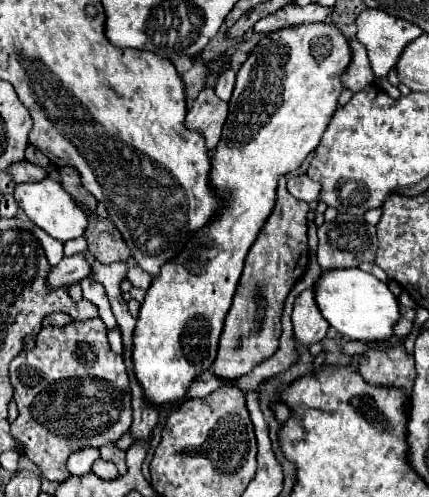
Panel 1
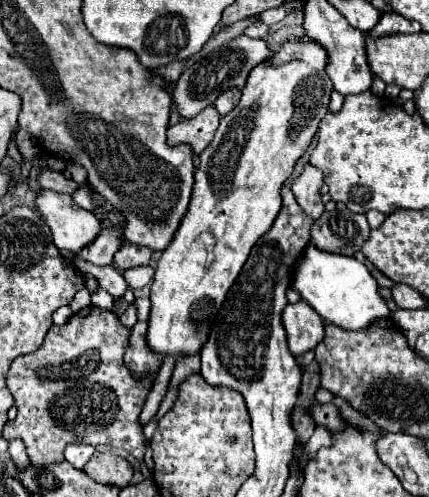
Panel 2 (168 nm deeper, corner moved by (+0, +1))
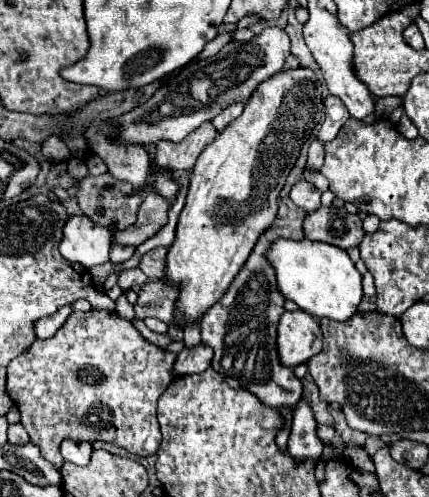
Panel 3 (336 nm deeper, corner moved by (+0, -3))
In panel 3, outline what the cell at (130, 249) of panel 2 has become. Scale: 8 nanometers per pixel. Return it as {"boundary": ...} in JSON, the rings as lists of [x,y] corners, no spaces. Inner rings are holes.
{"boundary":[[[157,247],[143,255],[141,269],[149,279],[161,279],[165,275],[165,257],[167,257],[167,247]]]}

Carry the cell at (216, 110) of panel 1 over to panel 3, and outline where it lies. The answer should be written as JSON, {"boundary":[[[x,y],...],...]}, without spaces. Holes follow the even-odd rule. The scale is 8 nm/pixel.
{"boundary":[[[205,123],[201,125],[201,129],[195,129],[193,133],[189,133],[189,137],[185,137],[179,143],[159,141],[155,149],[155,167],[169,171],[191,171],[197,157],[215,139],[215,135],[217,131],[213,129],[213,125]]]}

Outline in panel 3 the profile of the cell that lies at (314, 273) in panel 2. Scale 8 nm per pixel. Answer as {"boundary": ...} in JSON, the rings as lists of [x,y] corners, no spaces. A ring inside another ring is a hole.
{"boundary":[[[279,237],[271,243],[265,257],[275,269],[279,293],[285,299],[297,303],[299,309],[307,311],[317,319],[329,317],[335,321],[347,321],[347,317],[357,313],[357,307],[363,297],[361,275],[343,249],[321,241],[293,241]]]}

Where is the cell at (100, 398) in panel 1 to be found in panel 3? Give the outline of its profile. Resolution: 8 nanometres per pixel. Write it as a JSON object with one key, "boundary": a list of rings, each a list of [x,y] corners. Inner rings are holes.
{"boundary":[[[91,309],[89,313],[83,313],[83,311],[73,311],[71,317],[63,323],[63,327],[49,339],[35,339],[29,349],[25,349],[19,357],[15,357],[9,367],[7,367],[7,393],[9,397],[13,399],[13,403],[17,405],[19,413],[21,413],[21,423],[25,425],[29,437],[33,441],[37,441],[37,445],[41,447],[41,455],[51,463],[55,465],[57,469],[61,469],[63,461],[61,461],[61,453],[59,453],[59,445],[65,437],[73,437],[73,441],[107,441],[107,443],[115,443],[123,449],[127,449],[129,453],[135,453],[135,455],[153,455],[157,449],[159,449],[159,443],[161,443],[161,431],[159,431],[159,423],[157,423],[157,399],[161,397],[161,393],[167,389],[169,381],[175,377],[175,371],[173,371],[173,365],[175,365],[175,359],[177,355],[175,353],[169,353],[167,349],[161,349],[153,343],[149,343],[147,339],[141,337],[141,333],[133,327],[131,321],[119,317],[117,313],[109,313],[109,311],[95,311]]]}

